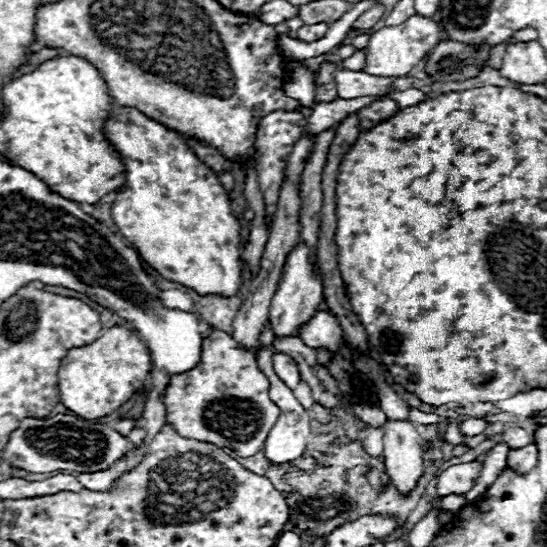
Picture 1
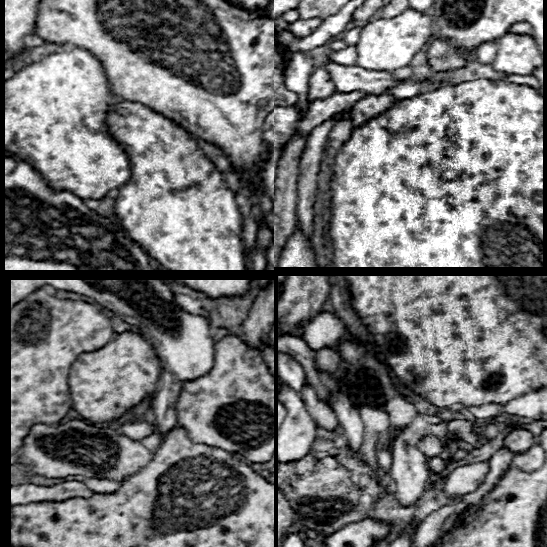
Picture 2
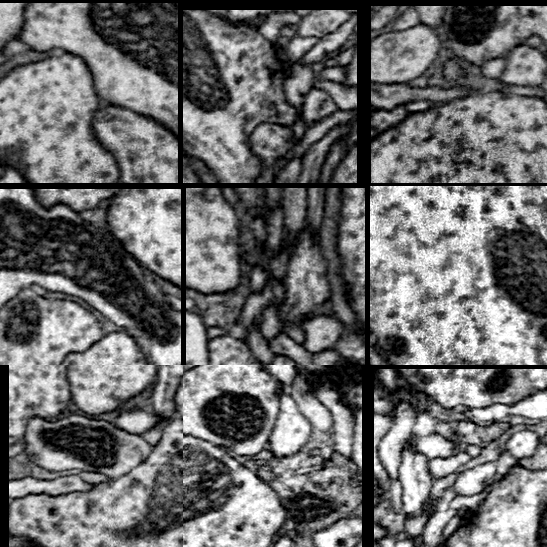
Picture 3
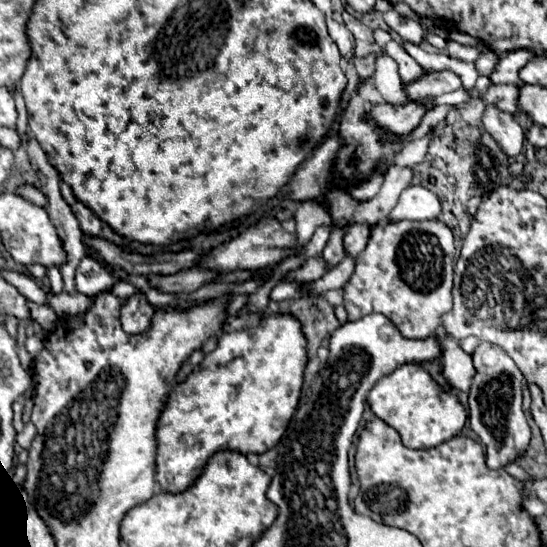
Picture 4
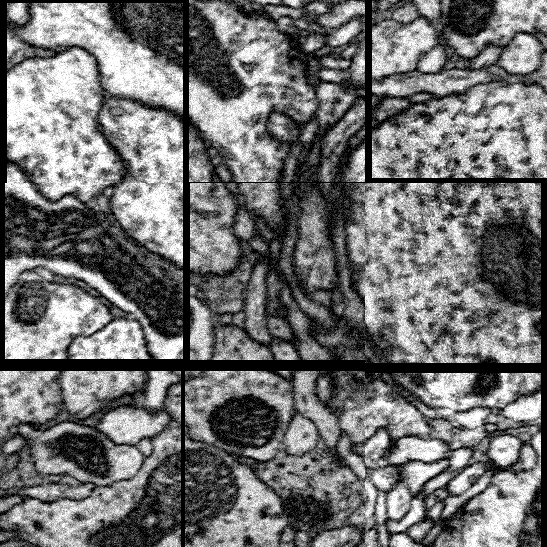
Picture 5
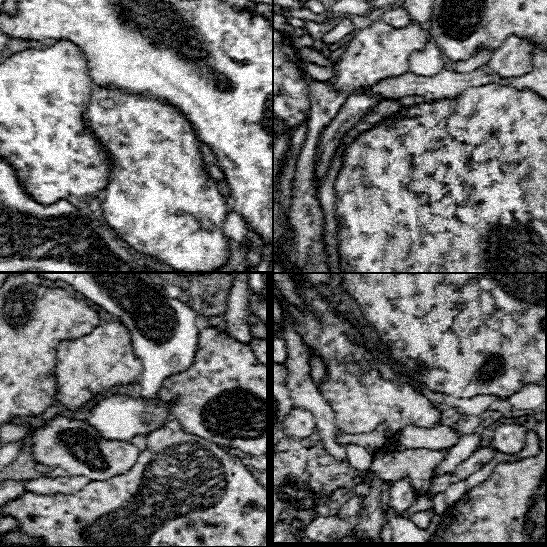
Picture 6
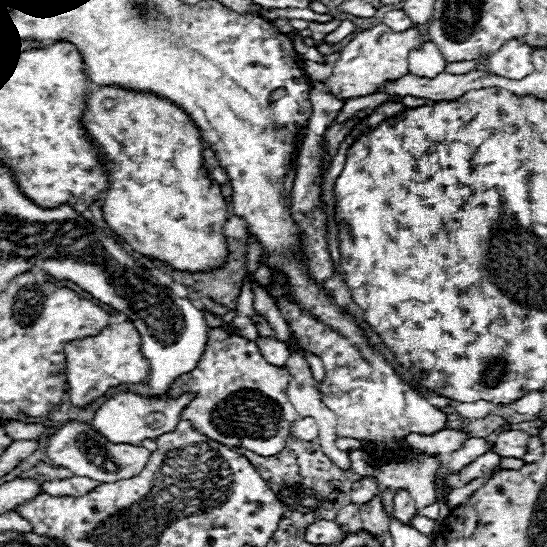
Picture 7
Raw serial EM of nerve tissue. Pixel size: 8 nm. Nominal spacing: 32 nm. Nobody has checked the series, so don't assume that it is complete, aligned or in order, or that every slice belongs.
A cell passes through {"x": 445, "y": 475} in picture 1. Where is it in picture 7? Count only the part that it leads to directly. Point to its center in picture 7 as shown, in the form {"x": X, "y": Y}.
{"x": 485, "y": 464}

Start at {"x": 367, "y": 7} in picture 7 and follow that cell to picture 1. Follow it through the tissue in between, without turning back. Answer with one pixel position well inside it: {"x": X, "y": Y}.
{"x": 327, "y": 10}

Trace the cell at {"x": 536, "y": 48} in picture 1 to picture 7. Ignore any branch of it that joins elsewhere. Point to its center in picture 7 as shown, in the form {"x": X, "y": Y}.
{"x": 513, "y": 61}

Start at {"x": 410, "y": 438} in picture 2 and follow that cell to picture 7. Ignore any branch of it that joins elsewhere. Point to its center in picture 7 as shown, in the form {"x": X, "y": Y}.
{"x": 404, "y": 506}

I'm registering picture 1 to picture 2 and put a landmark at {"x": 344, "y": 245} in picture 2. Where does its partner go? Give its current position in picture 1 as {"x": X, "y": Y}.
{"x": 349, "y": 252}

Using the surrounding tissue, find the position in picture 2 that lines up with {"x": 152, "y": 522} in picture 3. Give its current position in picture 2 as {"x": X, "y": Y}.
{"x": 154, "y": 528}

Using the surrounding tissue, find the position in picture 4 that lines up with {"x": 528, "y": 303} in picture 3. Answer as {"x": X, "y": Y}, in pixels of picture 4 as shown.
{"x": 222, "y": 28}

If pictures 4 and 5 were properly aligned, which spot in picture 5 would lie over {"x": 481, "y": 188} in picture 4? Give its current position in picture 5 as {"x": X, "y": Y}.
{"x": 294, "y": 502}

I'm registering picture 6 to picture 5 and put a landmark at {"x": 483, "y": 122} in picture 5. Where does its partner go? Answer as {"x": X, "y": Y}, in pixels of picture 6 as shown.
{"x": 475, "y": 125}

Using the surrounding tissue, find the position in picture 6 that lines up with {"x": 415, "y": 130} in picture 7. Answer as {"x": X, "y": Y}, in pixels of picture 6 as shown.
{"x": 414, "y": 128}

